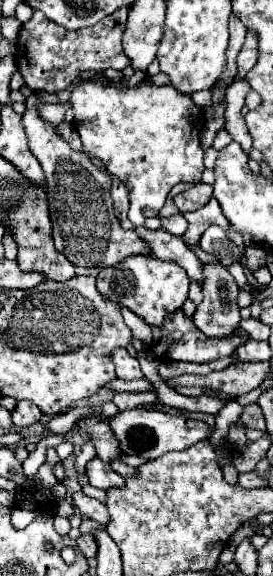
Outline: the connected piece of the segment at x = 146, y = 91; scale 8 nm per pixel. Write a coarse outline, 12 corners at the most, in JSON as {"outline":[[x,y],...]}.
{"outline":[[149,77],[71,91],[83,151],[128,219],[201,181],[205,111]]}

